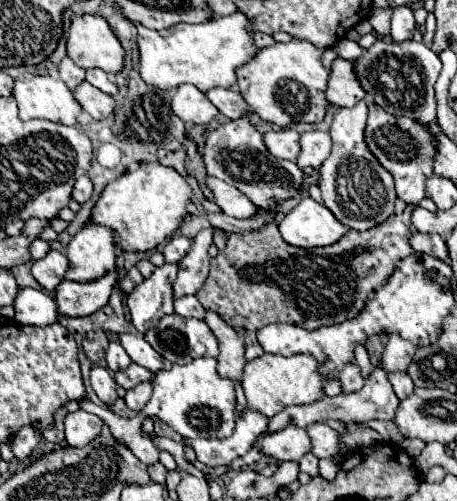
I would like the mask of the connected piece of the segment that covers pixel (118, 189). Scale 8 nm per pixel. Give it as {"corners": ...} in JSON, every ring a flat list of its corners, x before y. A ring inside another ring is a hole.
{"corners":[[140,164,104,188,92,208,90,222,112,228,118,248,126,252,148,252,164,244,180,226,190,196,190,186,176,170,162,164]]}

